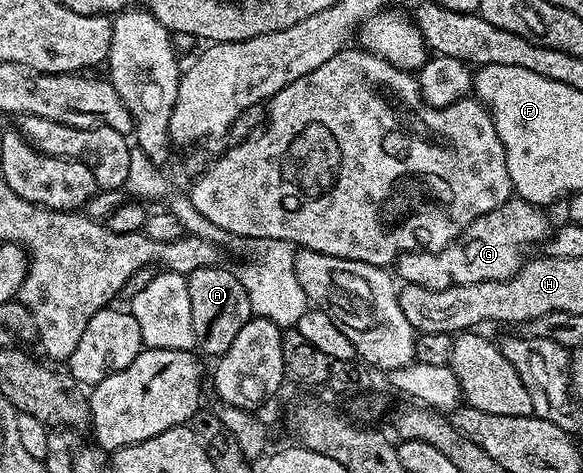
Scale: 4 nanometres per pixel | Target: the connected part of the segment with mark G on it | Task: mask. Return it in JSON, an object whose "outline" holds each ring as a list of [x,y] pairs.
{"outline":[[[514,196],[498,209],[478,217],[469,226],[459,242],[438,253],[414,251],[398,257],[396,274],[407,285],[443,290],[452,286],[482,283],[488,280],[510,279],[526,261],[524,247],[537,241],[545,243],[552,232],[552,225],[541,207]]]}

